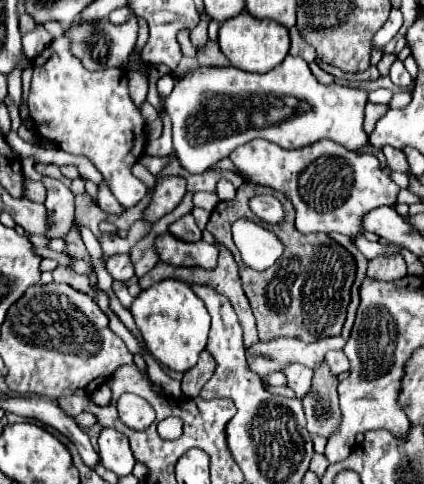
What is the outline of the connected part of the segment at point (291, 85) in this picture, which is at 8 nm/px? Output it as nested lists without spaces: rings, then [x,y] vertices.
[[[287,56],[267,74],[251,74],[233,66],[201,66],[179,76],[173,92],[165,98],[165,108],[173,120],[173,148],[177,152],[177,160],[191,174],[209,170],[209,166],[225,158],[233,148],[255,138],[275,142],[281,148],[303,148],[305,144],[329,138],[349,150],[359,150],[369,142],[369,136],[363,130],[365,104],[367,92],[339,84],[321,84],[301,56]]]

